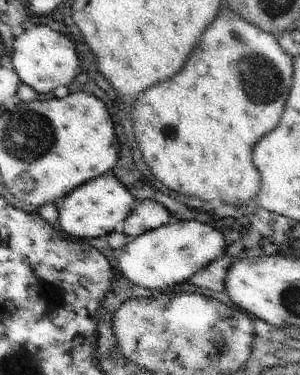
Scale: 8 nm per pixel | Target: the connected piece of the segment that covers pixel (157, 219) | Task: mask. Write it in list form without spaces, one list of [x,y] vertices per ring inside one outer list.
[[[142,200],[134,205],[124,222],[124,234],[137,237],[174,220],[156,200]]]

